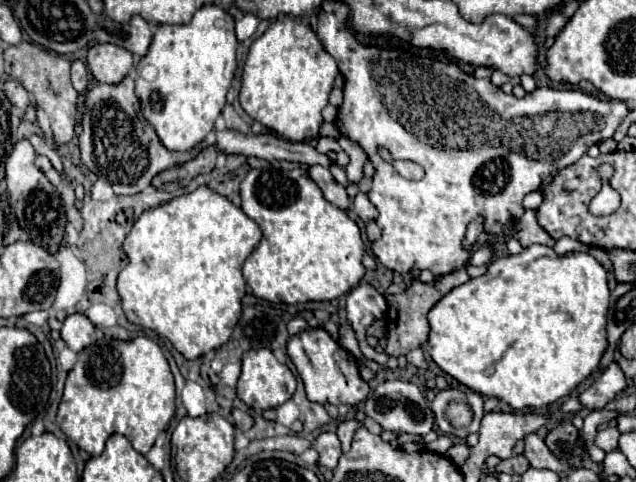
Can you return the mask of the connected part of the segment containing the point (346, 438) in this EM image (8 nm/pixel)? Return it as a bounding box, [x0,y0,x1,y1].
[336,419,362,453]

